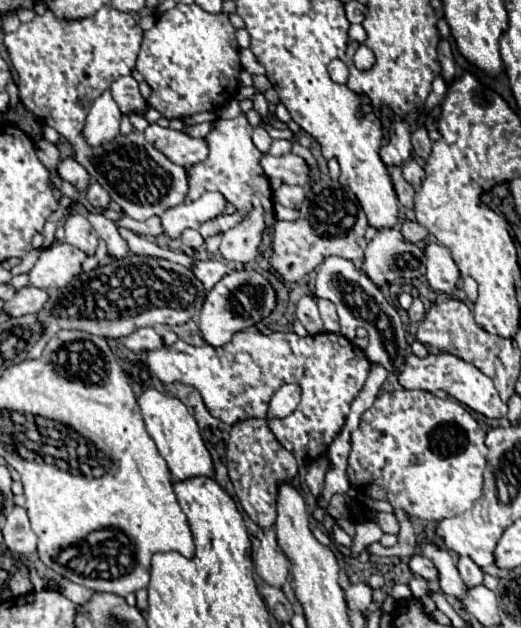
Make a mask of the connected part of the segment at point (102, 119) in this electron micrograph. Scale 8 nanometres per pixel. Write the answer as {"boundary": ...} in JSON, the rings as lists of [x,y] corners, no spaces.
{"boundary":[[[107,90],[93,102],[81,136],[85,138],[85,142],[89,146],[107,144],[119,134],[119,122],[121,122],[119,106],[113,102],[113,98]]]}

